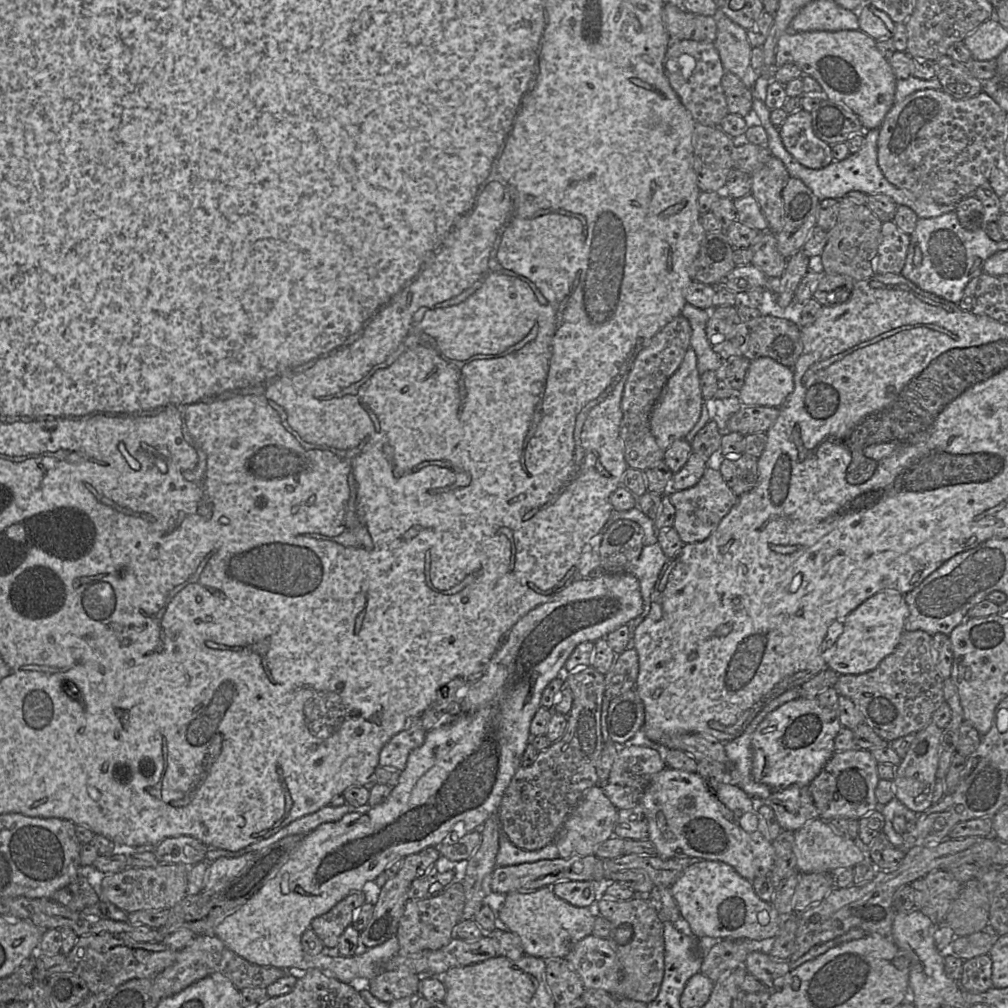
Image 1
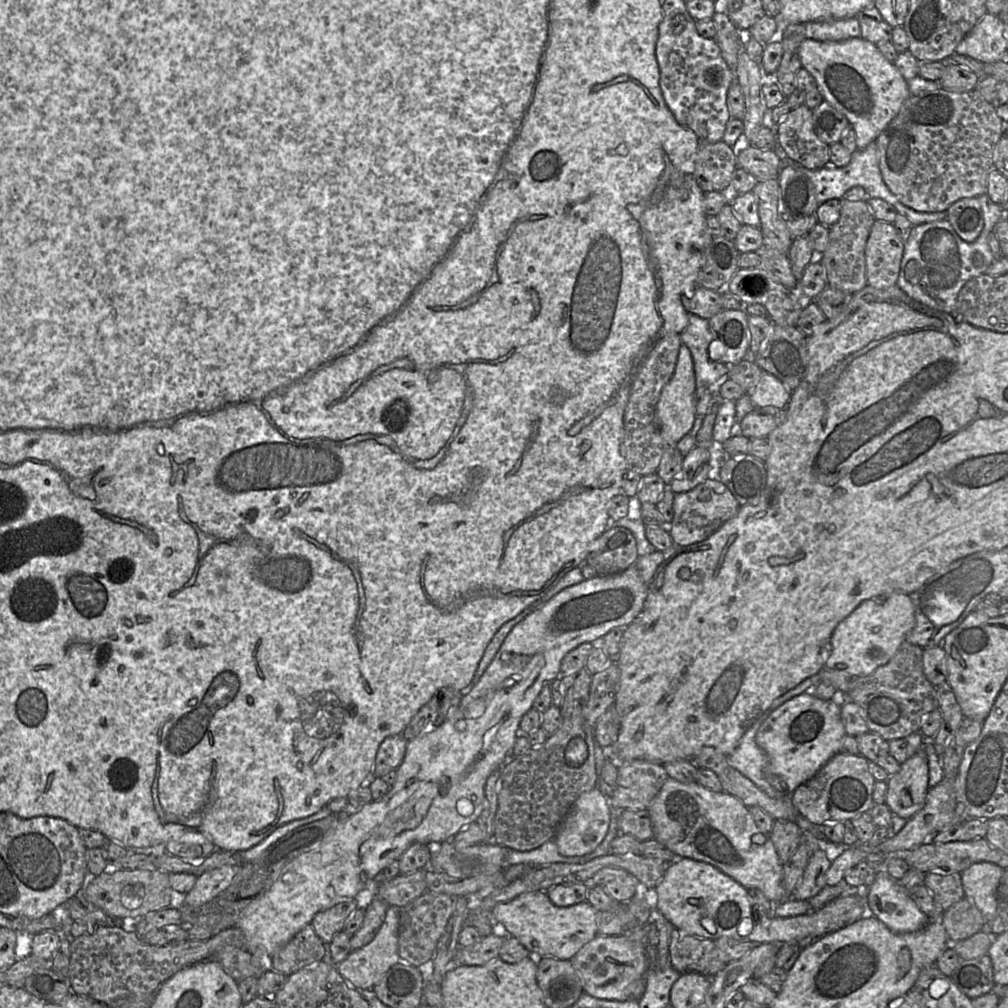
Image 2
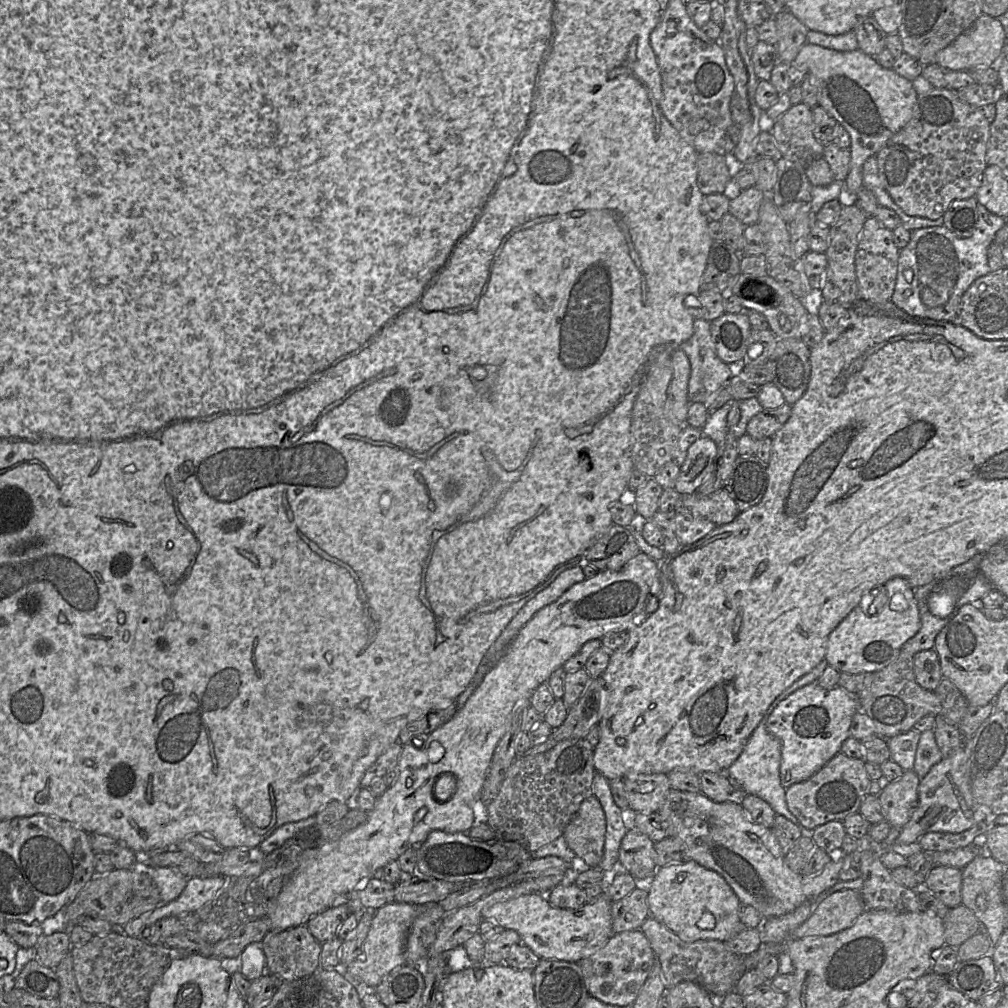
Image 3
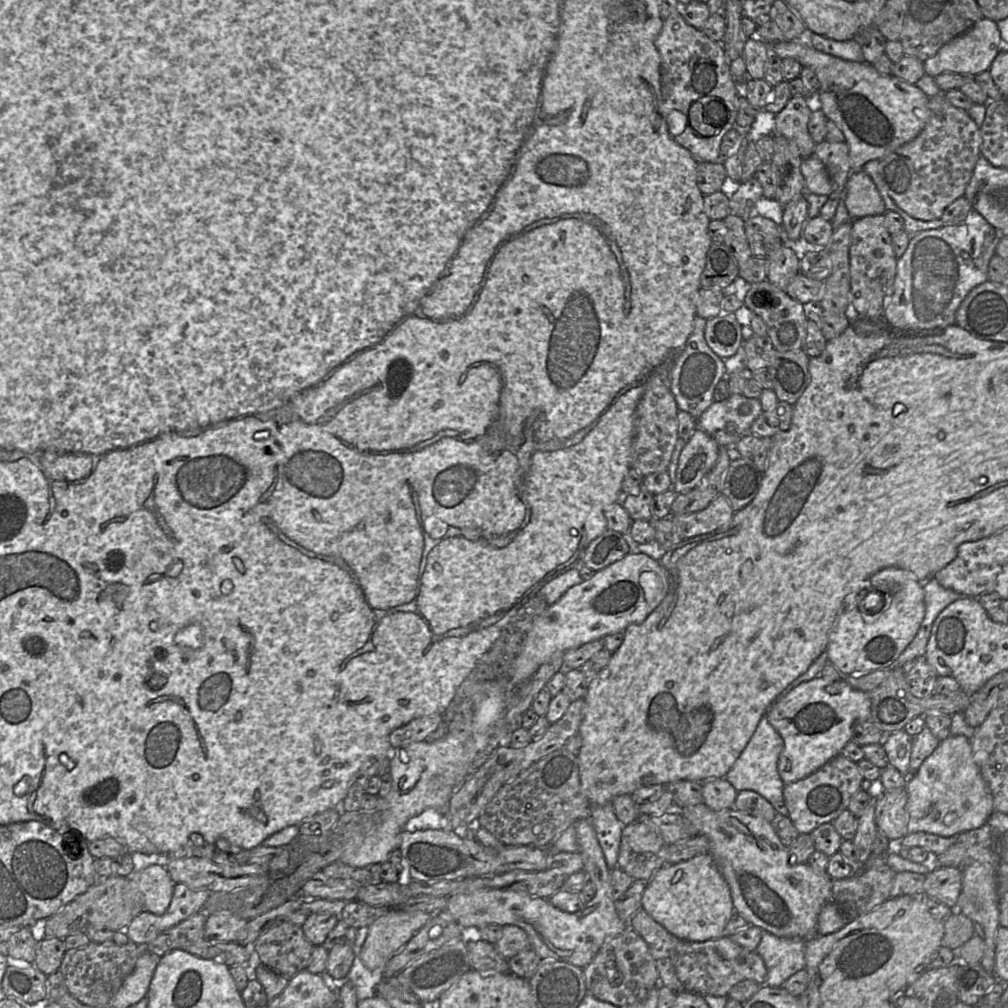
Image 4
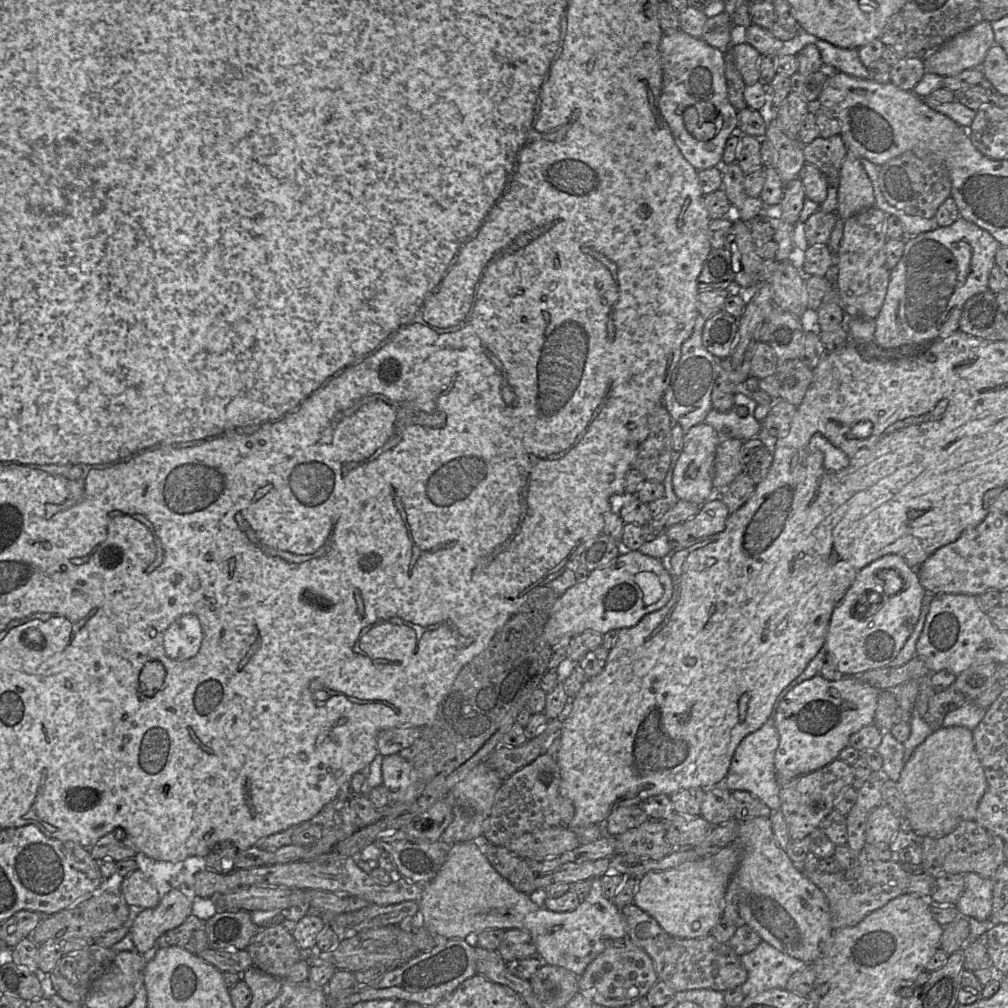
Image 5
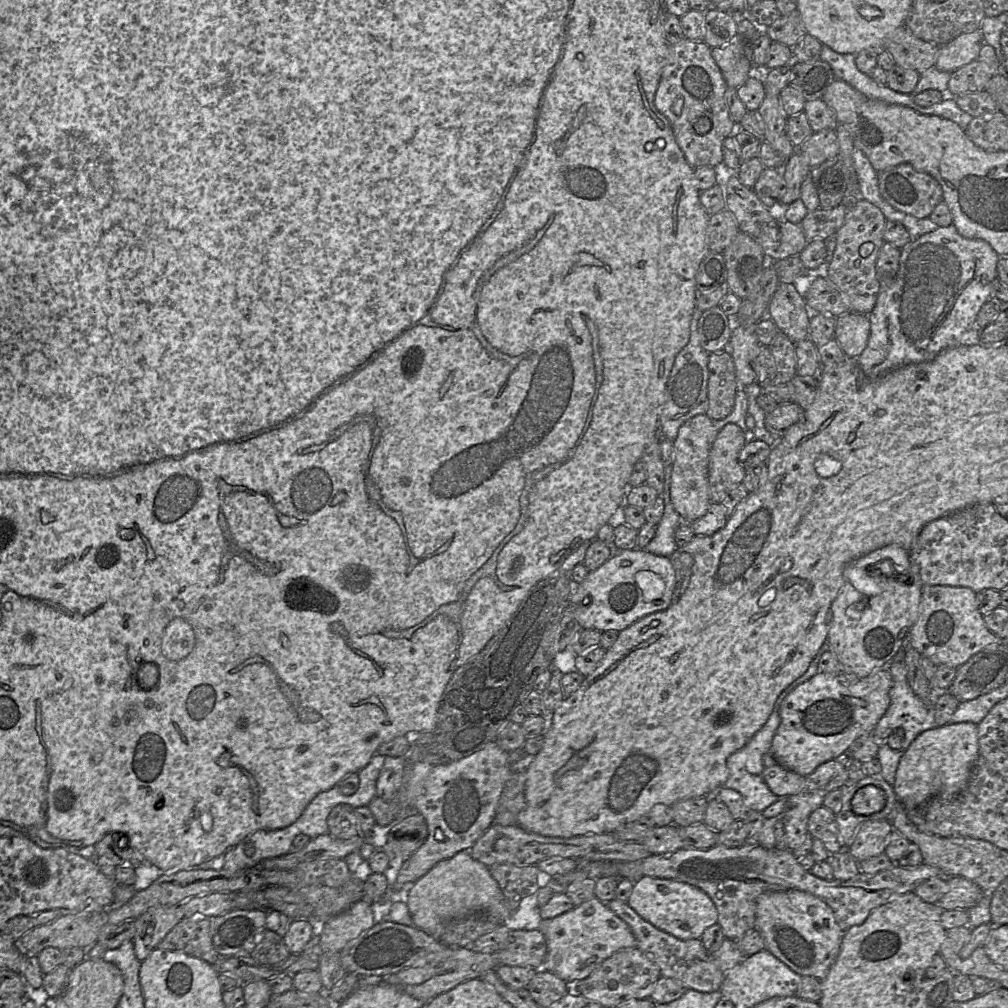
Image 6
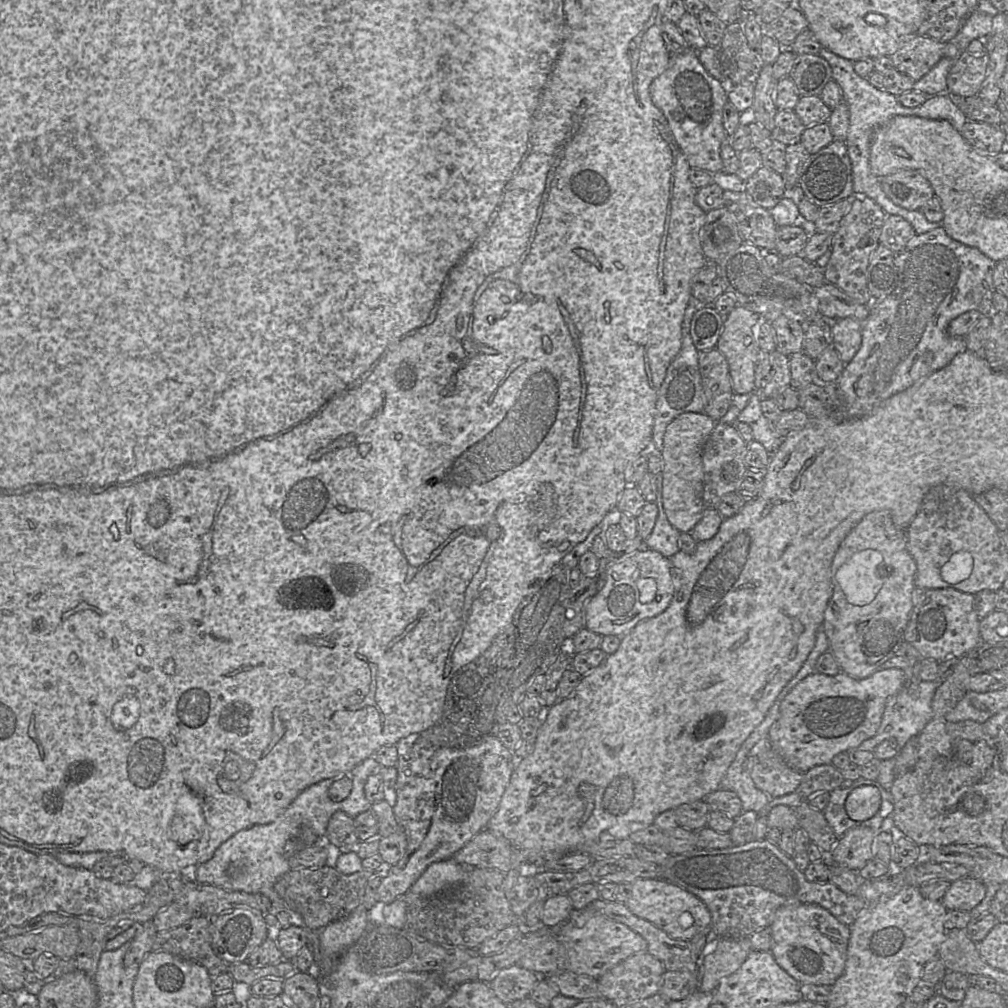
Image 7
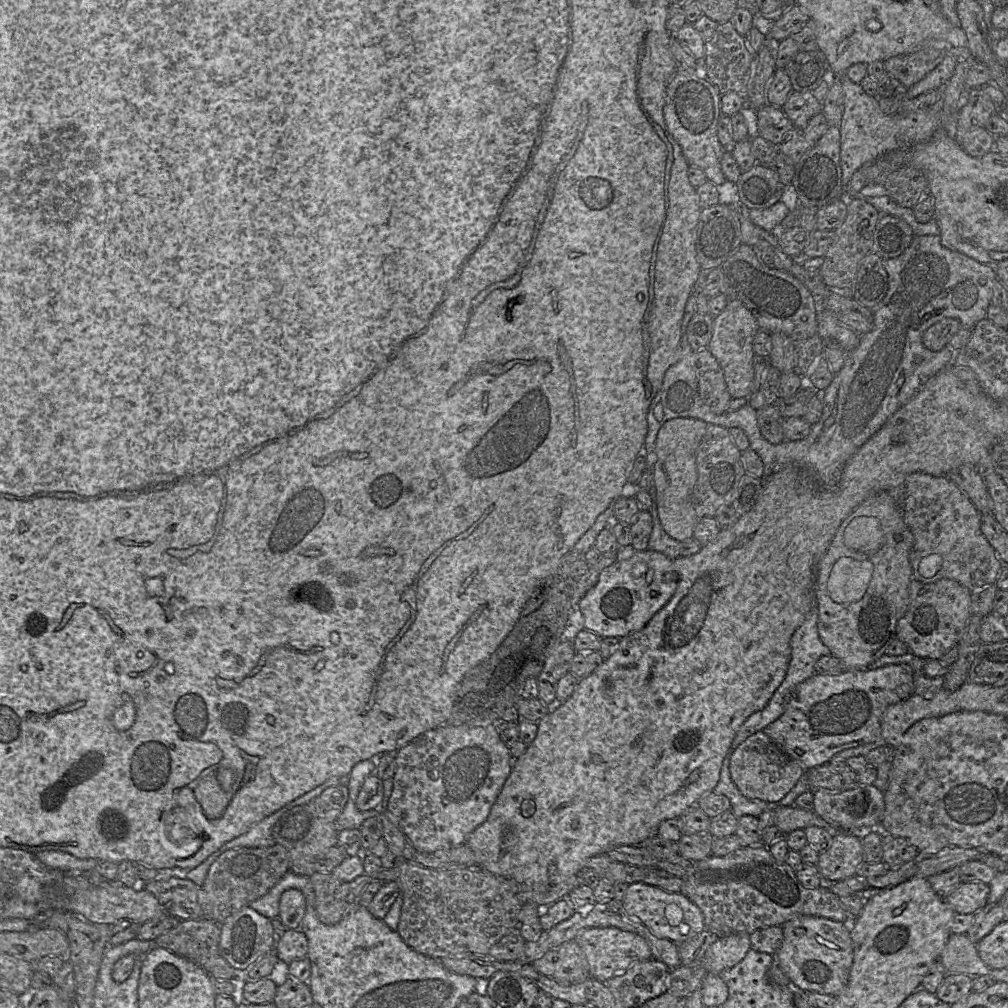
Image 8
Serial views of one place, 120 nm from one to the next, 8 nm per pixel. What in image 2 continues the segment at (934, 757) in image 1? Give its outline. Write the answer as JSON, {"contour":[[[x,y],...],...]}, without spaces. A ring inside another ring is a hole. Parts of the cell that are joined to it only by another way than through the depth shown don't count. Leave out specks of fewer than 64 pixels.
{"contour":[[[920,750],[901,764],[900,770],[887,780],[885,804],[896,815],[910,819],[925,805],[929,787],[929,766]]]}

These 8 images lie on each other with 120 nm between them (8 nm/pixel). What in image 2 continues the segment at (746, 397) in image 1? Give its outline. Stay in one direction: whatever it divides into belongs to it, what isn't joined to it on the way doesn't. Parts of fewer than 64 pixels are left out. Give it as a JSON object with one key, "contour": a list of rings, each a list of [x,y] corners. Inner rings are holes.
{"contour":[[[763,371],[757,385],[746,394],[749,394],[755,408],[771,406],[785,409],[790,401],[792,392],[786,389],[775,376]]]}

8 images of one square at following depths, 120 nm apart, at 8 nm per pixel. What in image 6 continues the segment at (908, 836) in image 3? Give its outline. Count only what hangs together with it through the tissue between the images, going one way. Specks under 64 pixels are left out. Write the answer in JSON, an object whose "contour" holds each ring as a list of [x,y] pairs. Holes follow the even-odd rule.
{"contour":[[[960,722],[920,733],[903,752],[893,784],[894,793],[906,811],[924,805],[933,797],[951,797],[962,792],[979,758],[978,726]]]}

